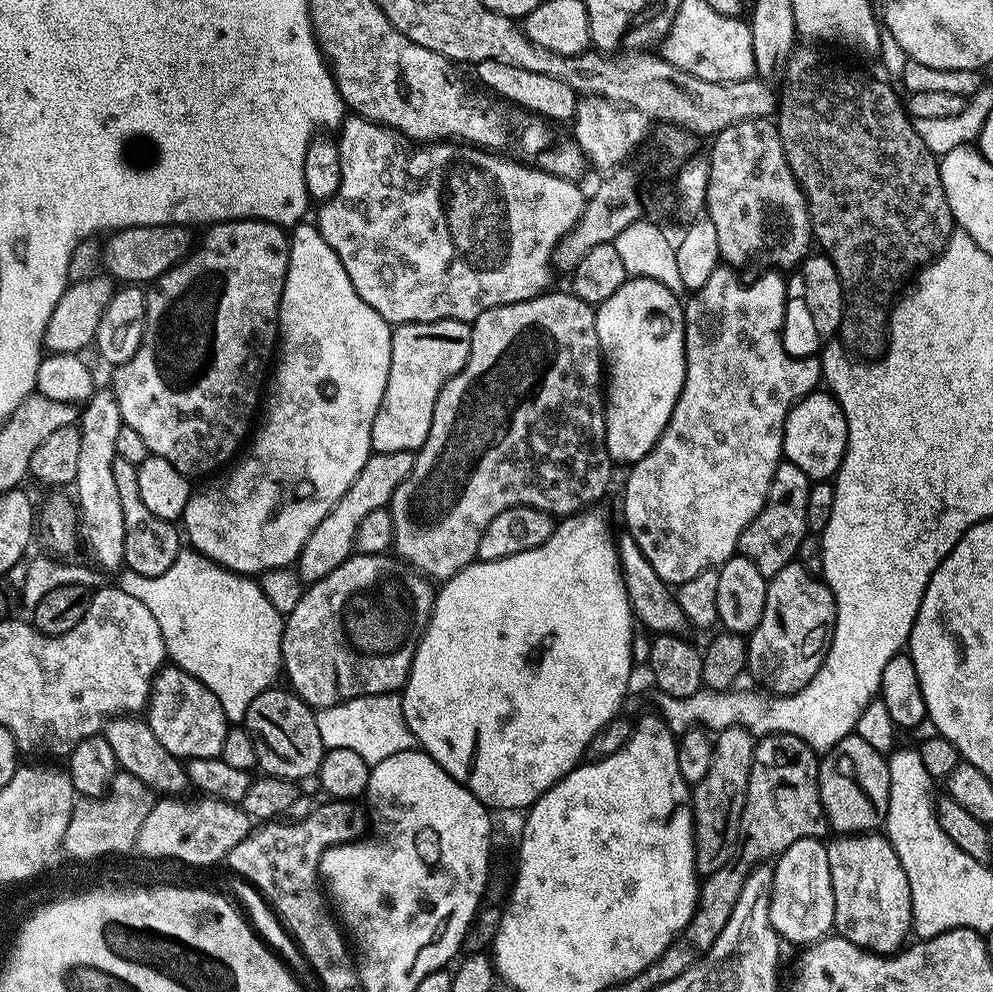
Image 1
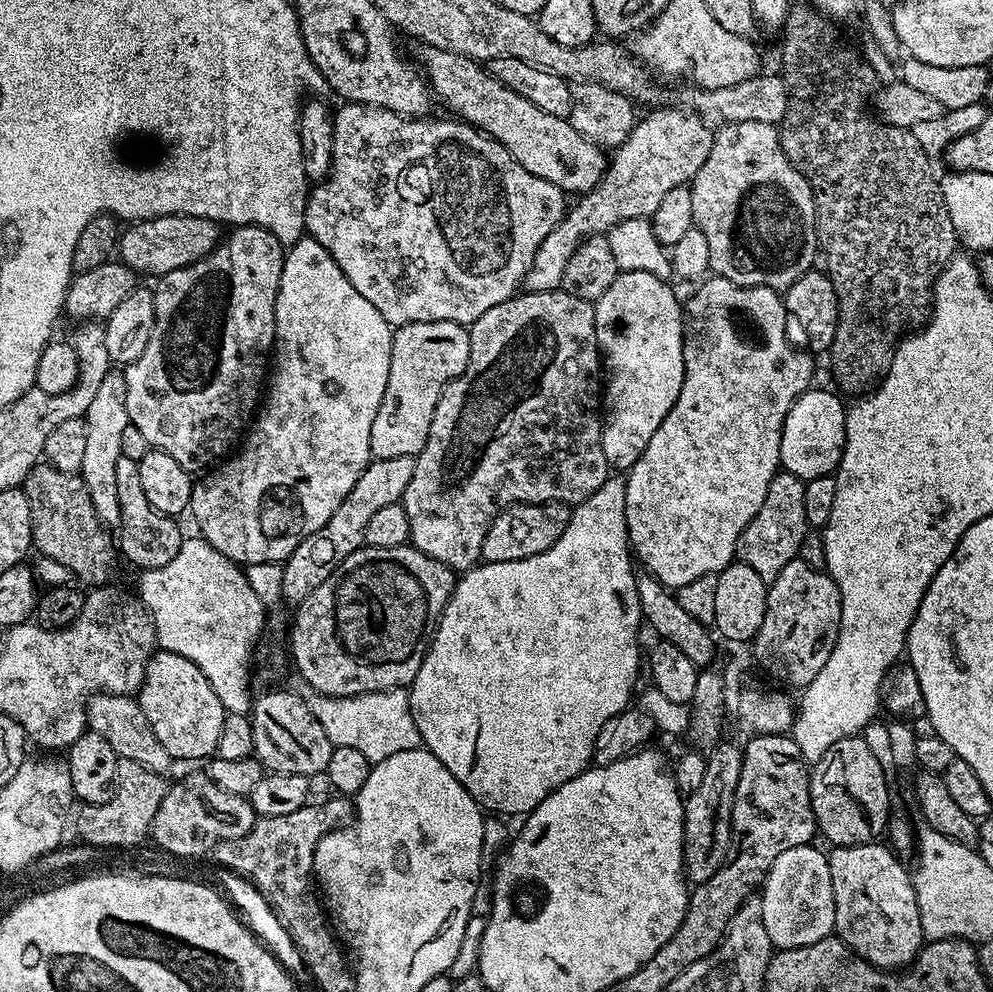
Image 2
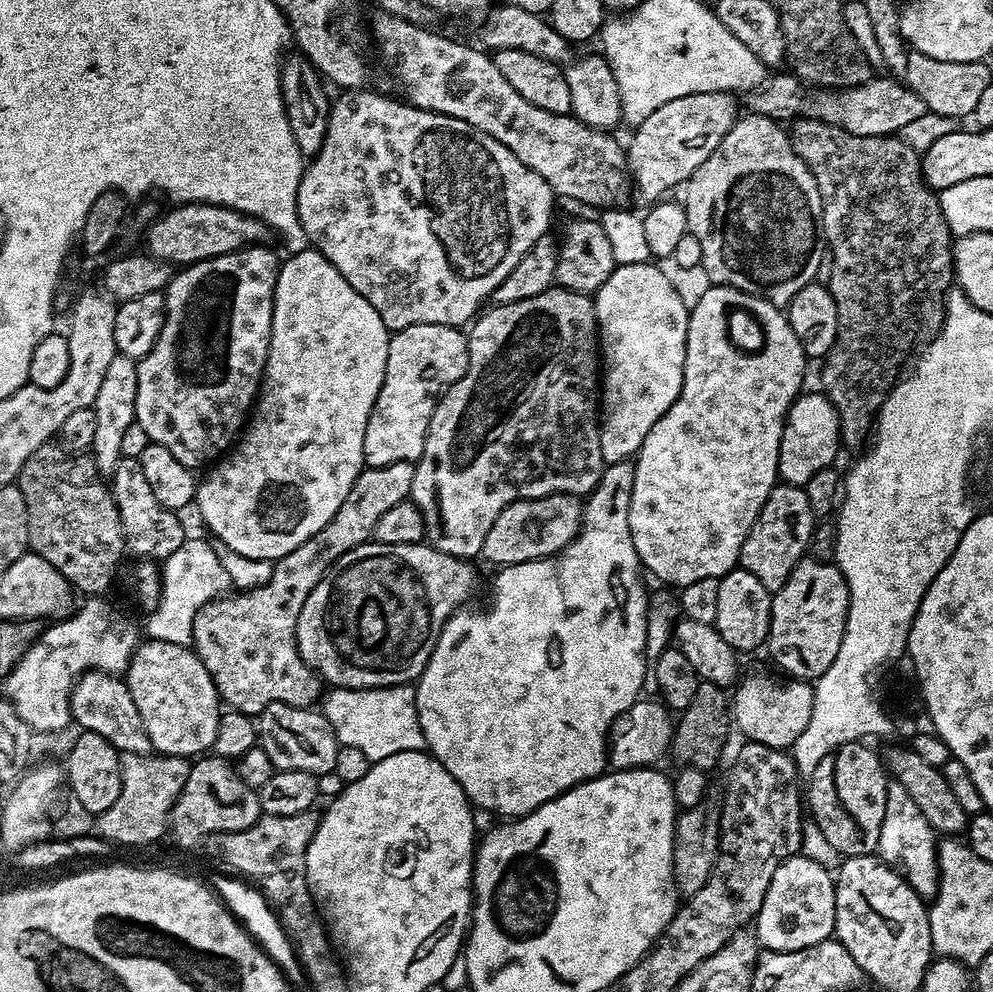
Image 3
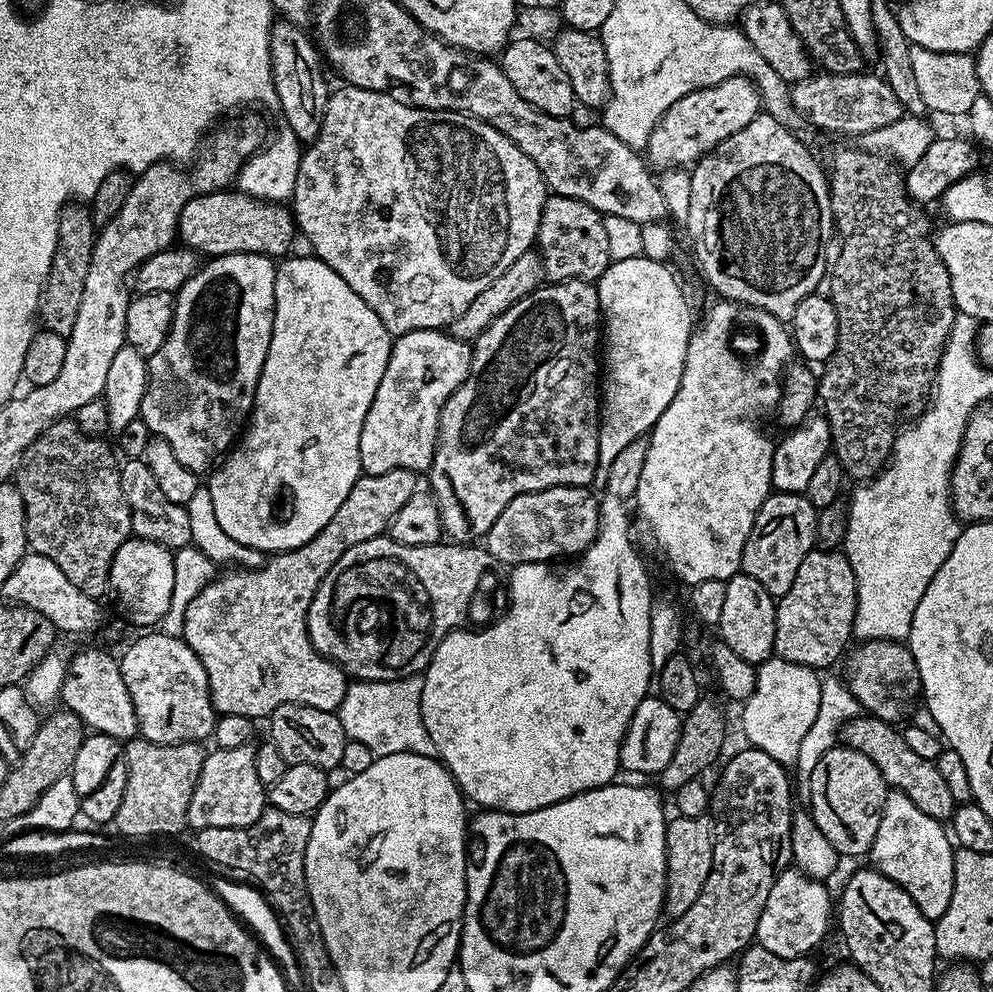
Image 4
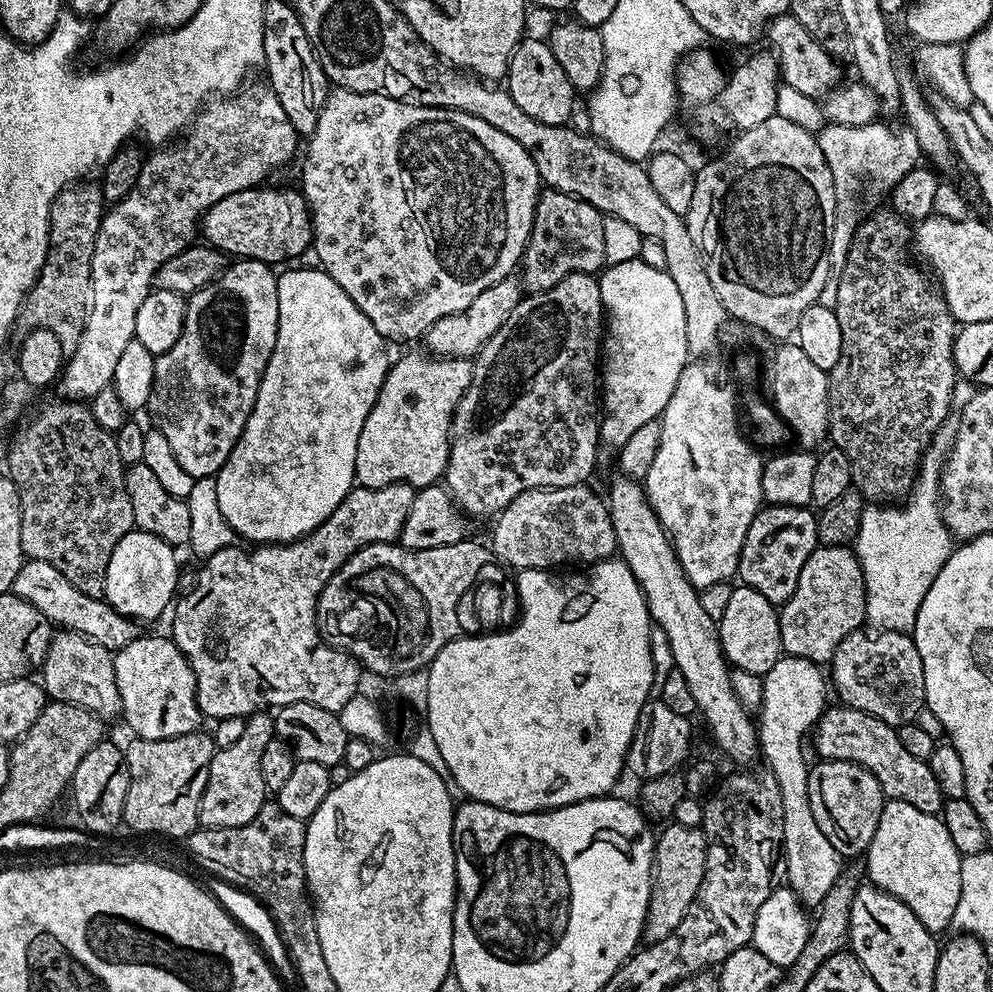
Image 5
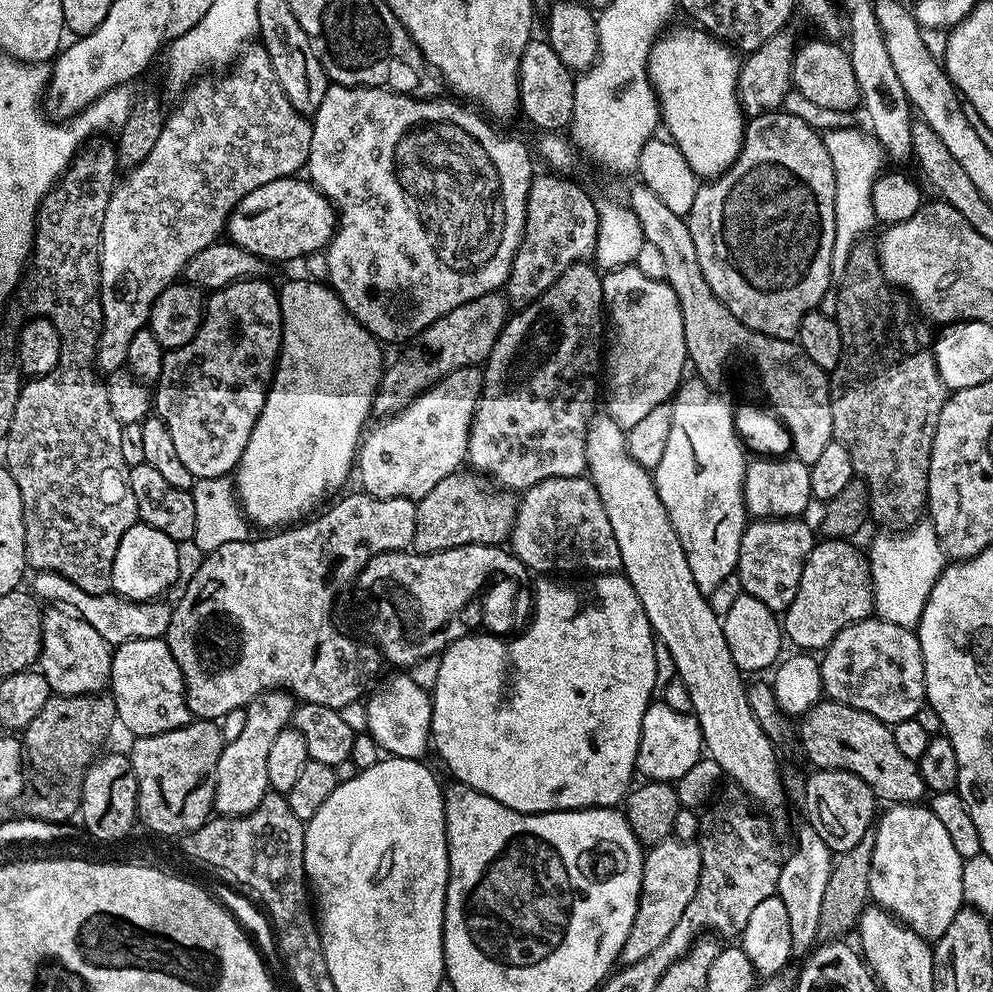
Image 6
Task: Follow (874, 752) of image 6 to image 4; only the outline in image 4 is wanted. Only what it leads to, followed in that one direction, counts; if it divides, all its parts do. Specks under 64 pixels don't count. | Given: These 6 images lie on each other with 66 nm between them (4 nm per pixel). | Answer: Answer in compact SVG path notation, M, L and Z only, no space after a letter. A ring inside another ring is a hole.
M861 714L851 717L841 727L840 738L847 747L866 754L878 766L878 770L881 771L882 778L888 786L906 794L906 798L910 798L910 802L914 802L914 806L918 806L918 810L922 810L922 814L930 814L930 818L941 822L951 821L957 802L954 794L950 794L950 789L943 781L942 774L938 774L935 761L912 753L903 733L900 733L893 725L876 716Z

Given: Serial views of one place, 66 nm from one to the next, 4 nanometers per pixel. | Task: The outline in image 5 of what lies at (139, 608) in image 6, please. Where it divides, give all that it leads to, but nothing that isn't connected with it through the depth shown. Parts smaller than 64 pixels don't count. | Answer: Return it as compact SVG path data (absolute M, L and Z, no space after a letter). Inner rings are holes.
M25 559L14 578L11 591L18 598L34 605L47 620L52 621L53 625L87 636L95 644L101 644L103 648L107 648L113 654L137 638L138 629L136 627L138 624L136 620L123 616L105 599L87 597L48 562Z

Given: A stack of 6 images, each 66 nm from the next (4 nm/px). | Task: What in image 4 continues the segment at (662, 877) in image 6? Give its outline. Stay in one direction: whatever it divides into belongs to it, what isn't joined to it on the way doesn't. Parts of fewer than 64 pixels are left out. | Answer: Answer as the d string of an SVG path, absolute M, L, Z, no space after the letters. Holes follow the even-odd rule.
M679 814L667 821L666 830L666 866L668 877L664 890L664 912L675 918L686 914L698 894L702 894L702 886L706 886L706 878L710 878L714 850L712 849L713 821L707 815L698 818L686 818Z

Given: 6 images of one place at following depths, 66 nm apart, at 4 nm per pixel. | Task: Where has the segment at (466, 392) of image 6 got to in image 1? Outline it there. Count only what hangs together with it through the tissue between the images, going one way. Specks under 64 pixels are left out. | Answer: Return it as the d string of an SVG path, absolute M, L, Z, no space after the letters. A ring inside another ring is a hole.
M435 320L393 327L390 374L370 430L373 452L420 451L426 442L426 434L430 434L434 402L438 402L444 383L466 366L471 341L472 325L463 320Z

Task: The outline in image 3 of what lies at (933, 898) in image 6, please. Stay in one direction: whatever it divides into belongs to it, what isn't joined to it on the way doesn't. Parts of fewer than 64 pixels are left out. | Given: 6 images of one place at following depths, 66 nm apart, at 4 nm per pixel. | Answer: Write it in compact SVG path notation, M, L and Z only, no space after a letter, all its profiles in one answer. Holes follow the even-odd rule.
M897 782L889 783L886 790L886 818L882 818L882 834L878 838L876 852L884 863L903 876L921 898L932 898L939 890L937 845L937 833L933 832L930 822L926 822L922 810L918 810L914 798L906 794L906 786Z

